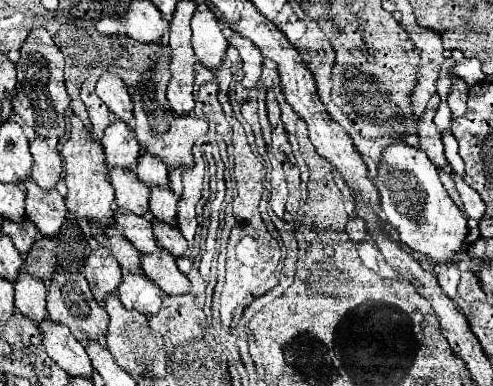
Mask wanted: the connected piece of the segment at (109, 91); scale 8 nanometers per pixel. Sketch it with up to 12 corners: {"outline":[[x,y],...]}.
{"outline":[[103,72],[97,96],[131,124],[133,102],[117,74]]}

